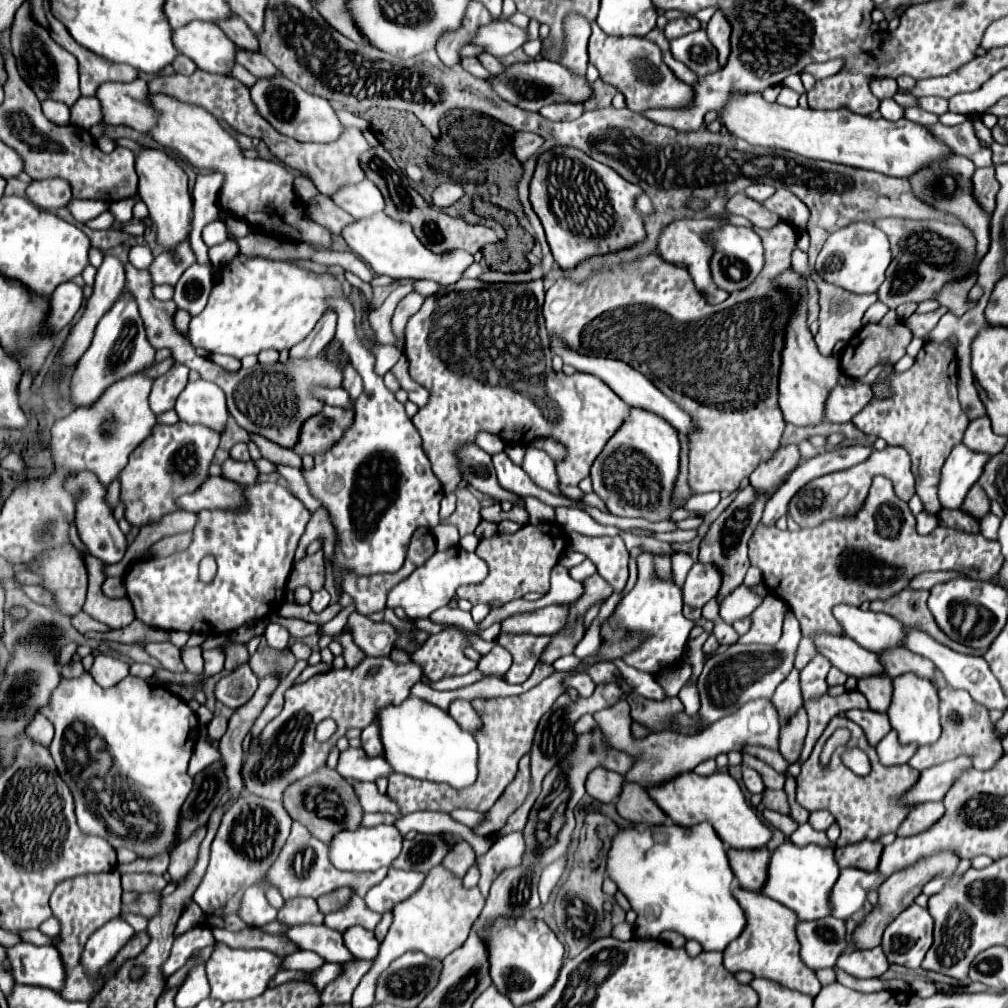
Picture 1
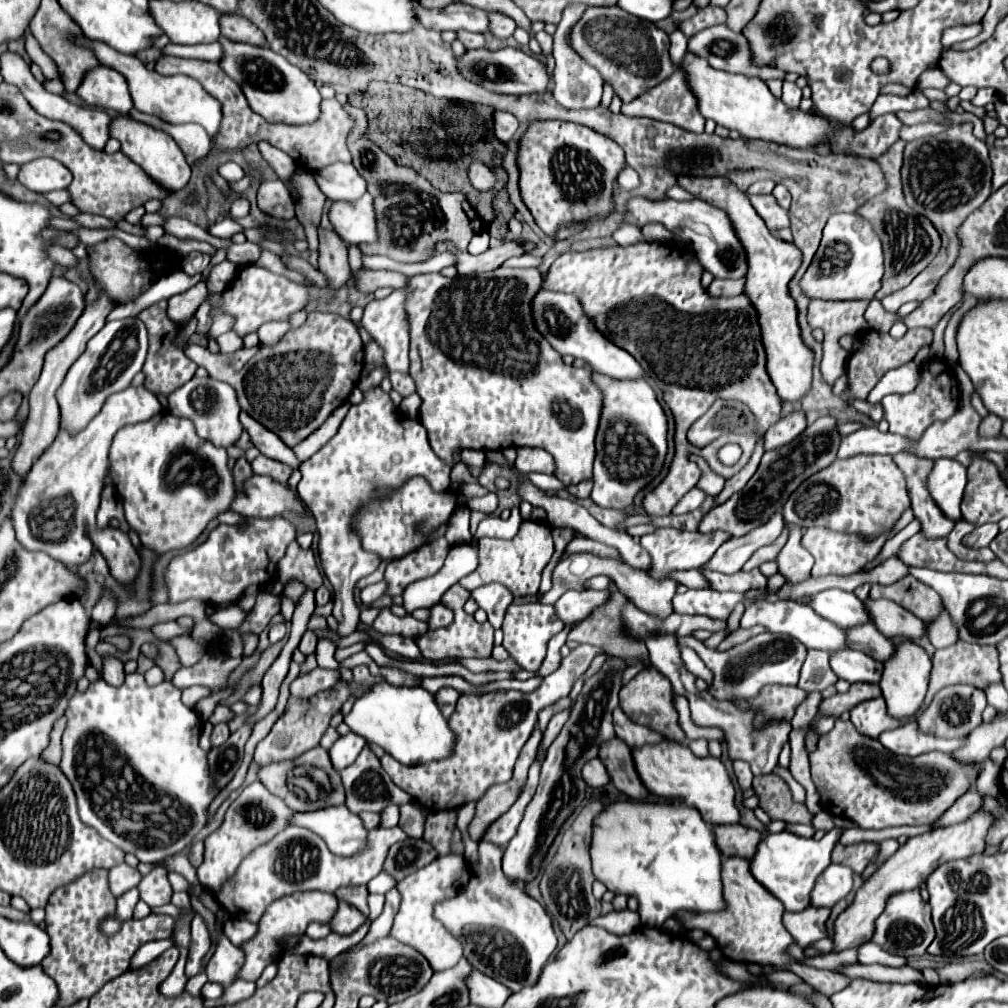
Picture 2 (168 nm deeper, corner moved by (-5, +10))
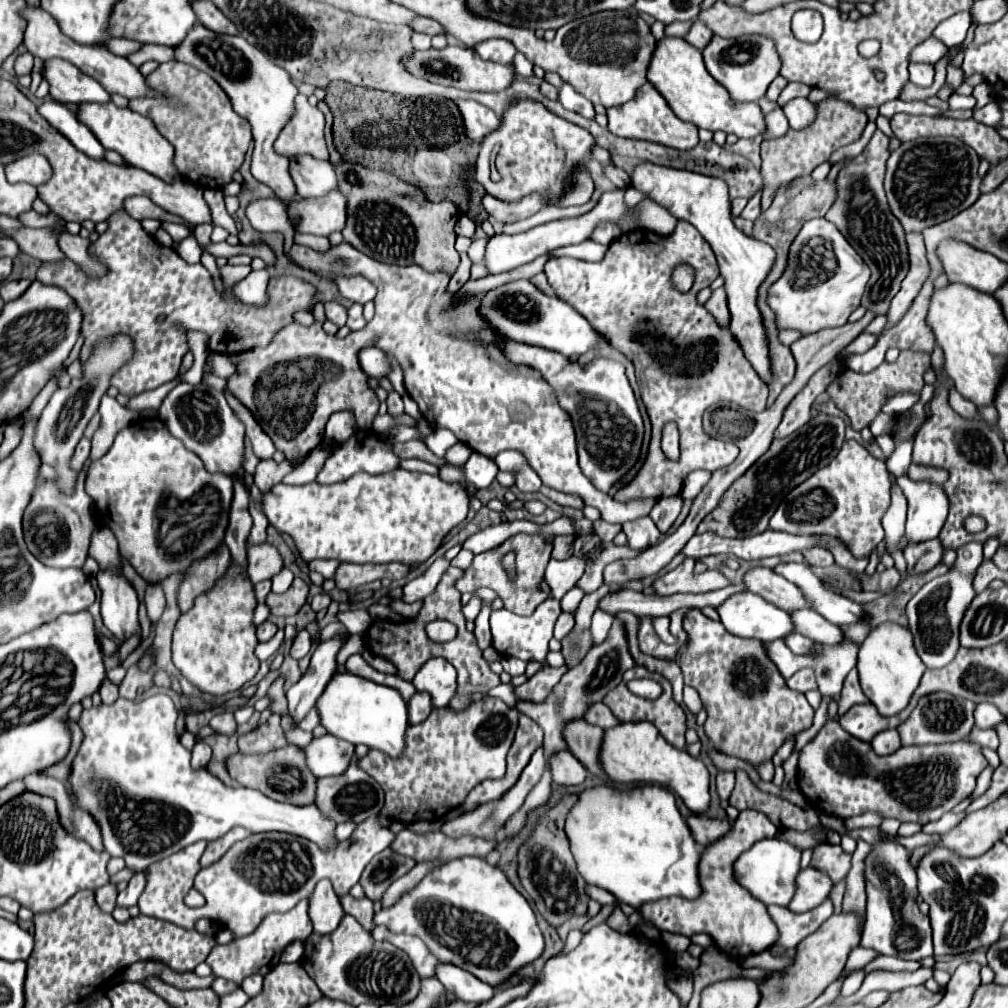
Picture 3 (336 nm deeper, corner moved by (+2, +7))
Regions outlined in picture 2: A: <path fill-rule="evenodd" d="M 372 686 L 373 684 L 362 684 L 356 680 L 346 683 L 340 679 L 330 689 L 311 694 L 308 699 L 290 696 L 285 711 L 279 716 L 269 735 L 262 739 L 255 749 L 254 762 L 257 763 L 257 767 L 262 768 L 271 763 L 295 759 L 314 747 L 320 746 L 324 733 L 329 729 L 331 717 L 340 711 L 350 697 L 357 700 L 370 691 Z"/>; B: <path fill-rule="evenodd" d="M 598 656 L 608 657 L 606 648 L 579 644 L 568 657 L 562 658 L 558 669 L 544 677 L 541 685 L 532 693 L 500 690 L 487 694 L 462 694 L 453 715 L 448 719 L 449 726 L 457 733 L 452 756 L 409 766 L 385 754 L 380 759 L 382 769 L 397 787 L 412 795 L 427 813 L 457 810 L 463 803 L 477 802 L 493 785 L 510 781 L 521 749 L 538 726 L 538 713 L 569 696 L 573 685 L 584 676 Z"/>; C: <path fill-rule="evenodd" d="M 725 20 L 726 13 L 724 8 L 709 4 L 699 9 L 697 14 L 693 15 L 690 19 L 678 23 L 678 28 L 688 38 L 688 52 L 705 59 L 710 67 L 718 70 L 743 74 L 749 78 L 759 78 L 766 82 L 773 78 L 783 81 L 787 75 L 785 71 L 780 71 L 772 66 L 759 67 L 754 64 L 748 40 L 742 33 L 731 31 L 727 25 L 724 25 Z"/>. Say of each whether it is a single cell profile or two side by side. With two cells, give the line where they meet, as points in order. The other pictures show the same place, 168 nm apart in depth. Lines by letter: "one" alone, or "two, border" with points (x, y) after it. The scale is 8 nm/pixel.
A: one
B: one
C: two, border (723, 24), (706, 26), (688, 38)

